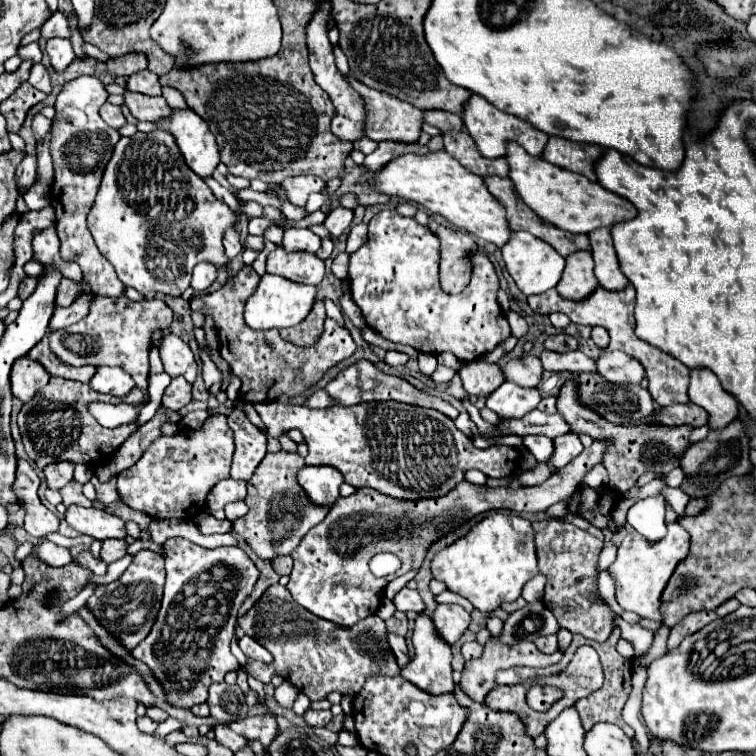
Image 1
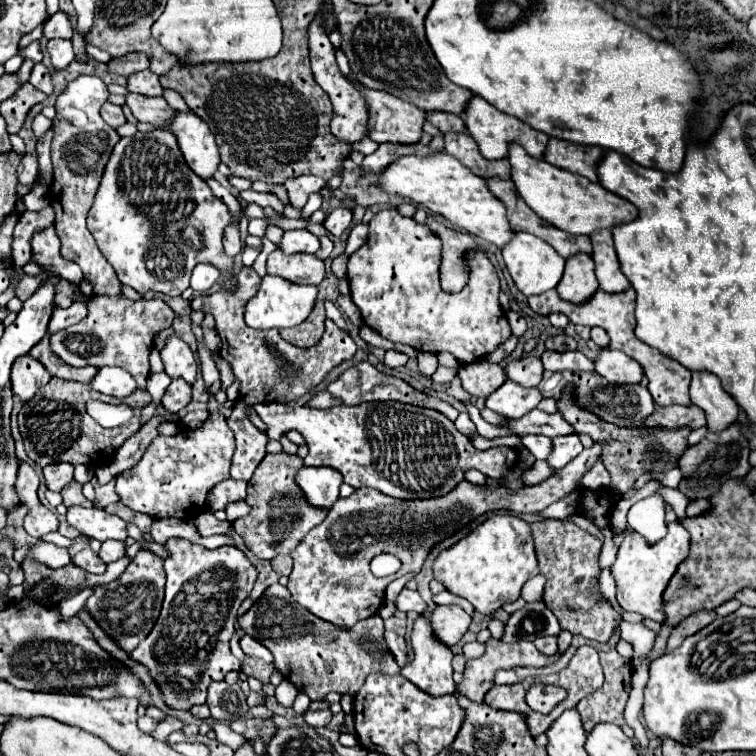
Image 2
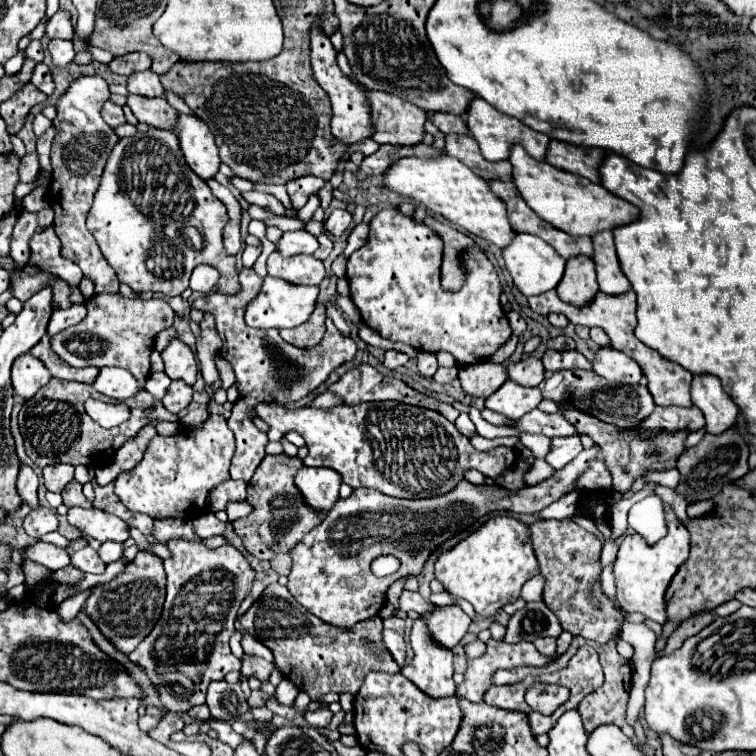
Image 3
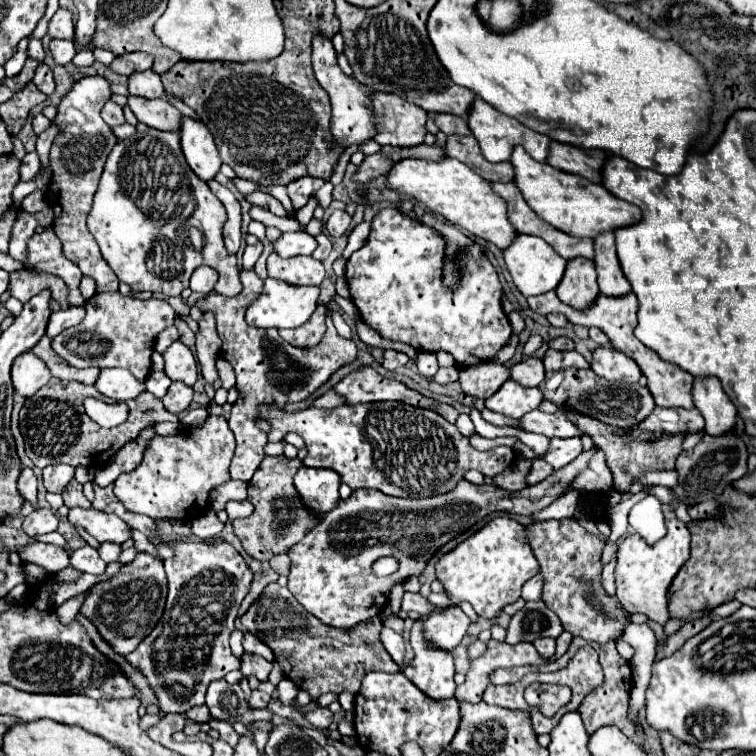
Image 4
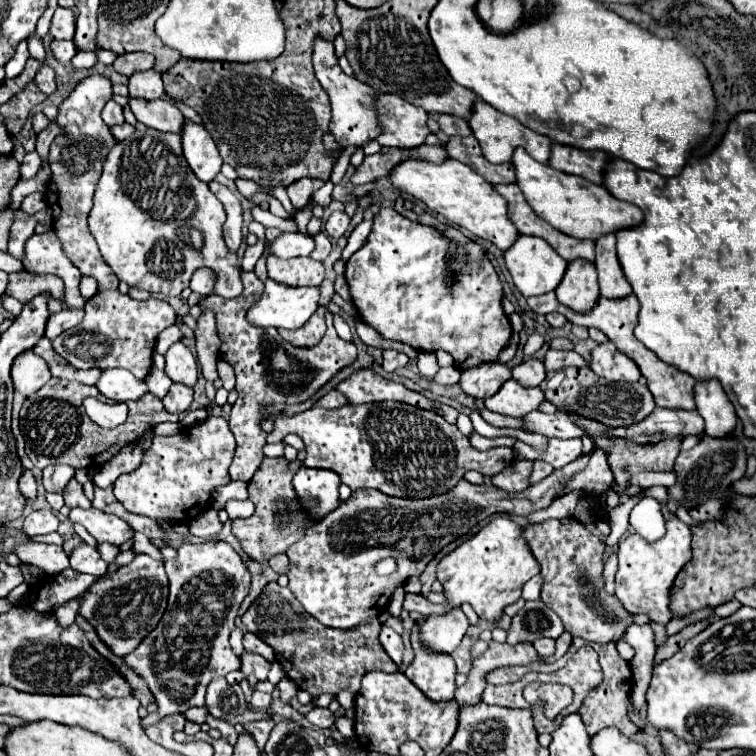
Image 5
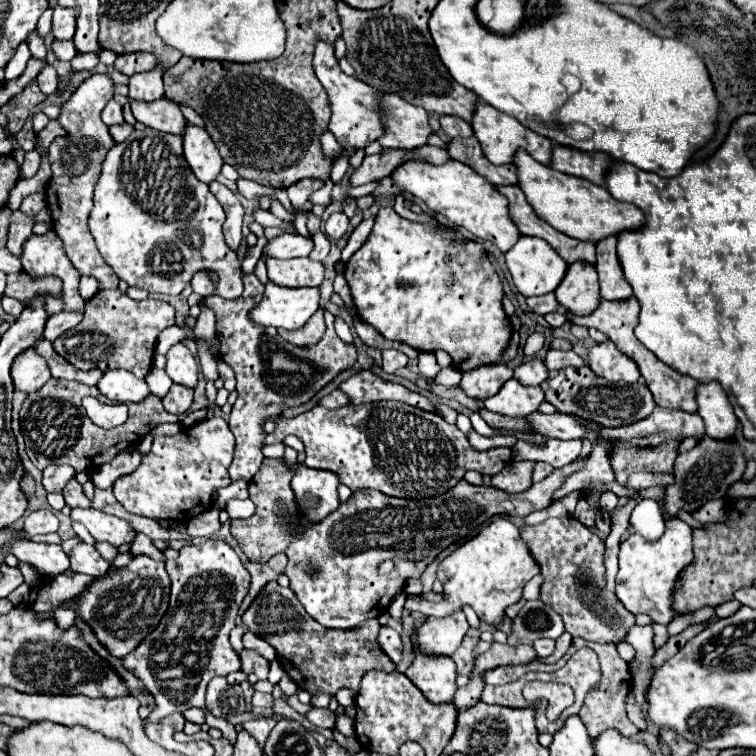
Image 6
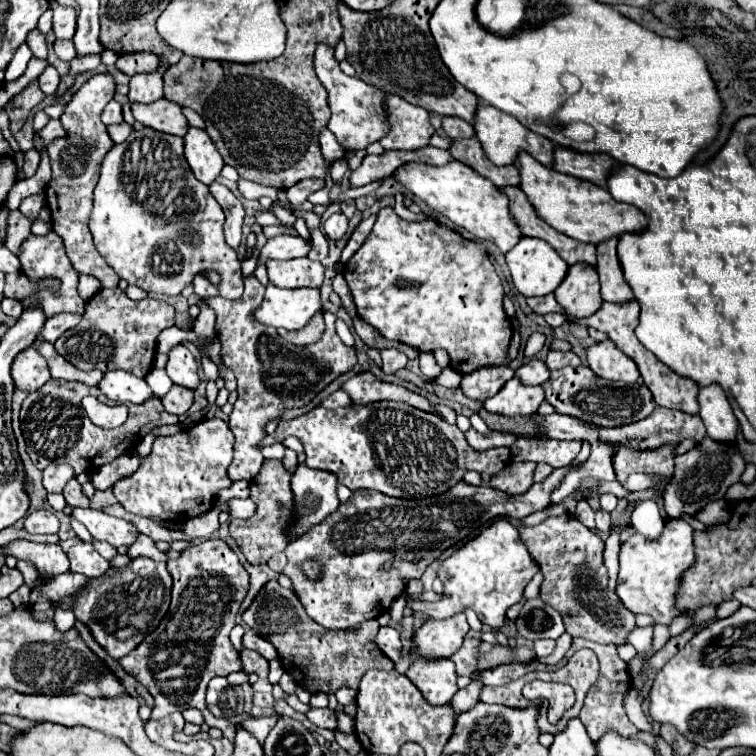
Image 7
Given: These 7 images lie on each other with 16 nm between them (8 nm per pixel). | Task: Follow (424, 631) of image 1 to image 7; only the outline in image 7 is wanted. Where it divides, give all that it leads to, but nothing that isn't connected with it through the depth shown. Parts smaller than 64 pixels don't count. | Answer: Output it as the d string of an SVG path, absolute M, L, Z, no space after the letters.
M418 660L408 668L406 676L432 706L450 704L458 690L452 660Z

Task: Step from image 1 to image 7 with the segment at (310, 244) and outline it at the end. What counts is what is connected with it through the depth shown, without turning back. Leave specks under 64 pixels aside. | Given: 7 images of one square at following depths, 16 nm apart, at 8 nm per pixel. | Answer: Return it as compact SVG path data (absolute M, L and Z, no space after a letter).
M274 236L268 238L266 244L260 248L258 262L266 264L268 260L290 260L298 256L308 256L310 244L304 242L300 236Z

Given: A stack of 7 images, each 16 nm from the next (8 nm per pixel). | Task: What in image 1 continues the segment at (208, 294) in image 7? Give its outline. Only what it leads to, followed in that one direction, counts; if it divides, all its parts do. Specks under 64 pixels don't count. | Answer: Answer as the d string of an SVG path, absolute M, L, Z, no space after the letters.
M202 262L202 264L198 264L198 266L194 268L190 286L192 286L196 292L206 292L206 290L212 286L212 282L216 280L216 276L218 276L218 268L216 268L214 264Z

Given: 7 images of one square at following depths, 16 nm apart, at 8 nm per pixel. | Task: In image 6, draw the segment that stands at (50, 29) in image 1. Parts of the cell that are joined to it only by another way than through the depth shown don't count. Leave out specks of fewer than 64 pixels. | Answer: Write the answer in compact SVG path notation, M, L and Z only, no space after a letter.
M54 6L54 20L52 20L52 34L58 40L72 40L76 28L76 12L74 8Z

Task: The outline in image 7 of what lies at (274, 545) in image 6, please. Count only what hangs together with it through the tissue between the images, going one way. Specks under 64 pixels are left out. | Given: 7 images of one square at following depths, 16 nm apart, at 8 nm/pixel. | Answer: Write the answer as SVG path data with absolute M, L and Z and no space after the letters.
M264 460L262 470L252 480L250 490L250 498L258 504L258 510L248 520L230 520L230 536L236 540L250 564L266 564L272 554L284 552L284 548L288 546L284 530L288 528L290 516L294 512L290 474L284 470L280 460Z

